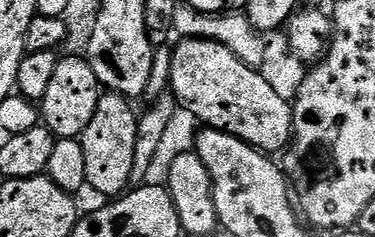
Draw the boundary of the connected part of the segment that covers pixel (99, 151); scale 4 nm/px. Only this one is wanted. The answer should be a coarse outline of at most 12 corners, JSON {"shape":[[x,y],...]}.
{"shape":[[101,92],[79,136],[90,187],[115,199],[131,186],[138,113]]}

